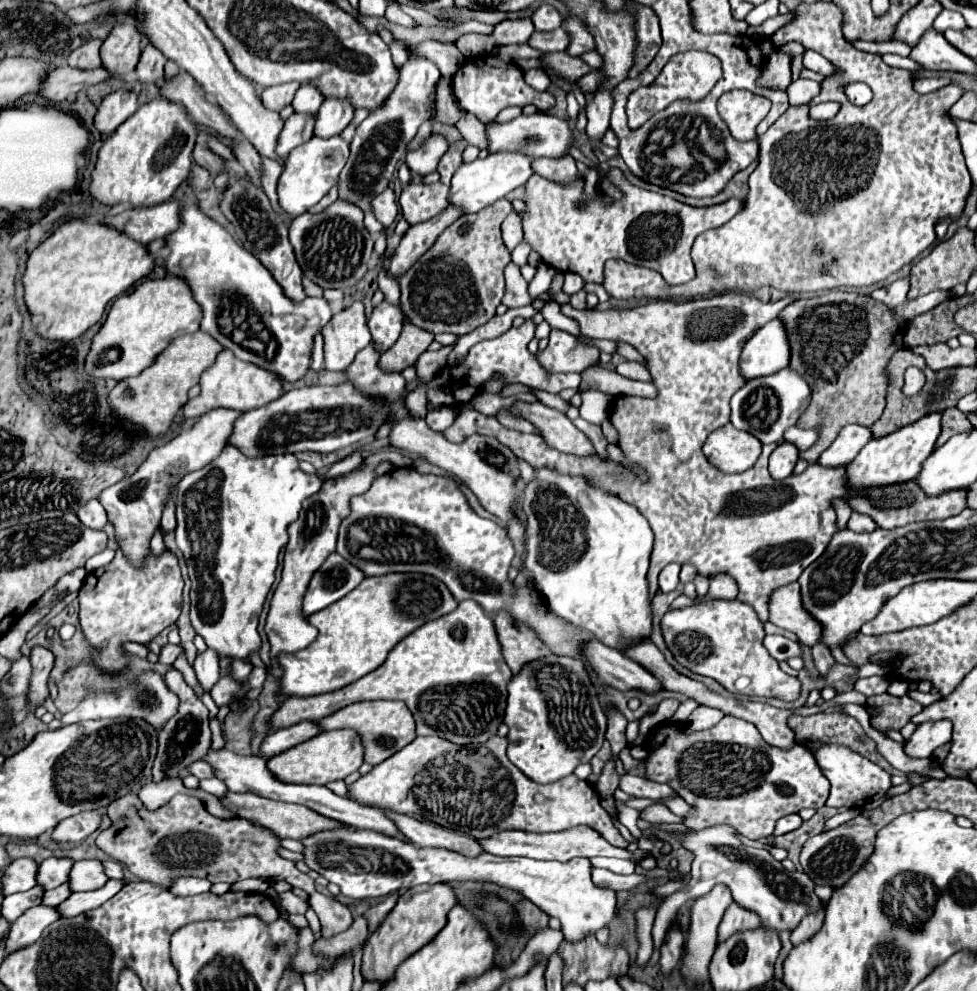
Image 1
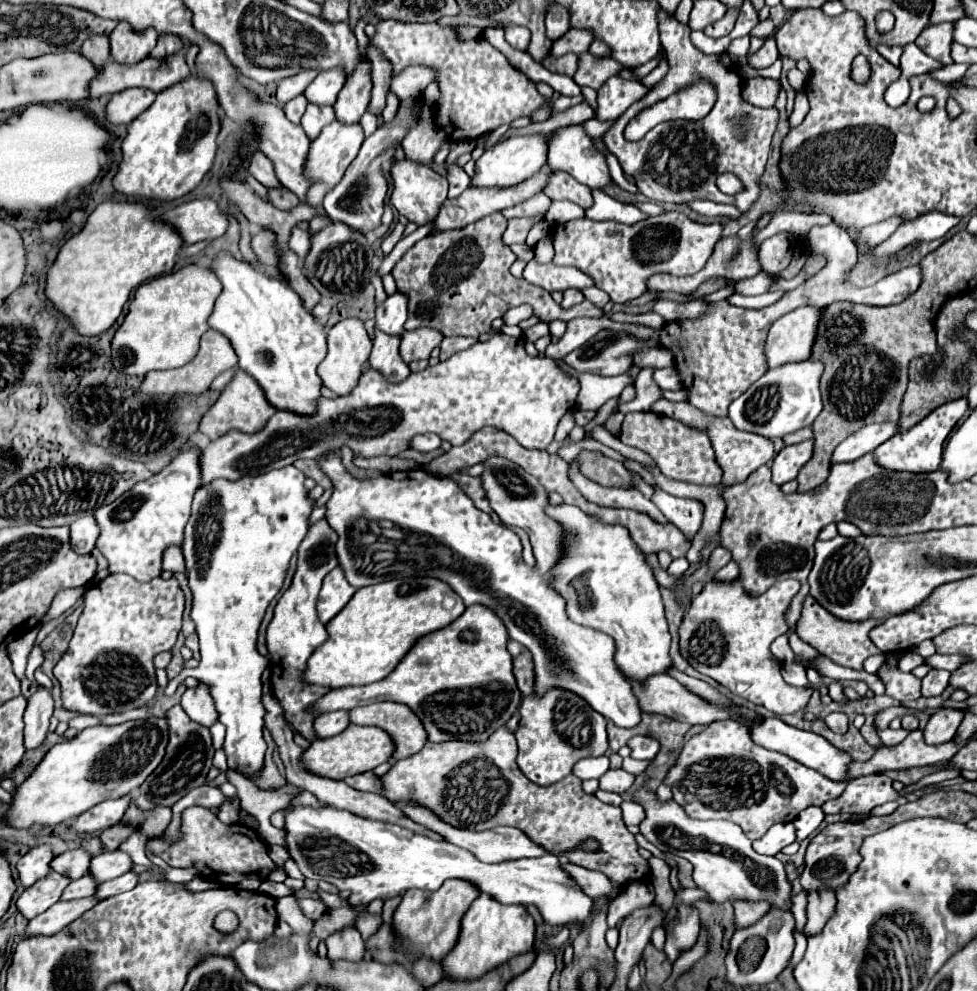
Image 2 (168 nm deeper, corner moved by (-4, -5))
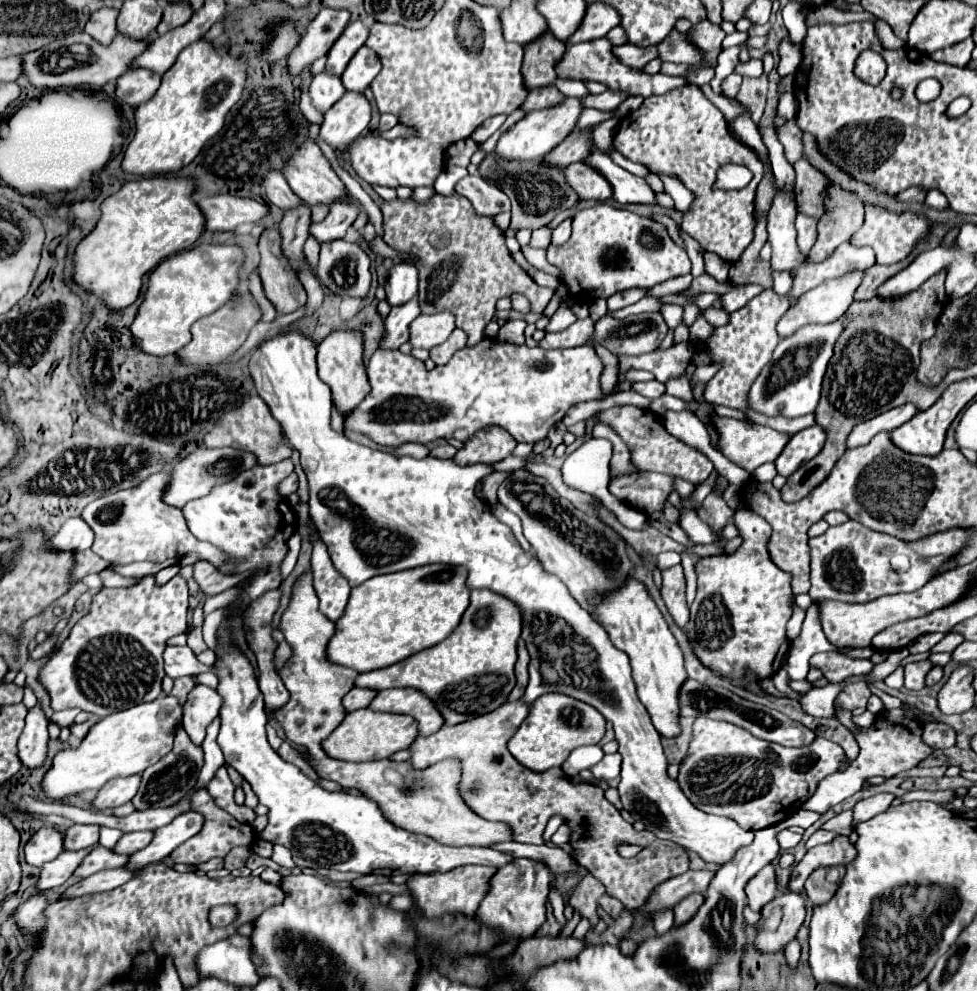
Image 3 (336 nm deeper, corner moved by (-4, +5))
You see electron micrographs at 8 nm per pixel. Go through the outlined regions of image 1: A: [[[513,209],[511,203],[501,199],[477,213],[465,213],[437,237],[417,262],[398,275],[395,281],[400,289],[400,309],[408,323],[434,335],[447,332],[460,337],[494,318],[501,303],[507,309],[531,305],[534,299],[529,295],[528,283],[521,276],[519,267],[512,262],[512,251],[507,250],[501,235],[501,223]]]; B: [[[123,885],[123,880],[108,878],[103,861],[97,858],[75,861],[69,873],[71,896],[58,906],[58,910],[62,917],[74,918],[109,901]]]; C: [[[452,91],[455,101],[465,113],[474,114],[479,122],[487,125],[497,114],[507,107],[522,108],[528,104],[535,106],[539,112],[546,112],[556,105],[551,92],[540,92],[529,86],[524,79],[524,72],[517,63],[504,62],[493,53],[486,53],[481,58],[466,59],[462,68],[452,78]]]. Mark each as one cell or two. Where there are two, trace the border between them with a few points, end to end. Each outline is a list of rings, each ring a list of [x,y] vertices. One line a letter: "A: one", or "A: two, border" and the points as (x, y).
A: two, border (511, 262), (503, 269), (505, 291), (501, 299), (502, 302)
B: two, border (109, 879), (95, 889), (72, 892)
C: one

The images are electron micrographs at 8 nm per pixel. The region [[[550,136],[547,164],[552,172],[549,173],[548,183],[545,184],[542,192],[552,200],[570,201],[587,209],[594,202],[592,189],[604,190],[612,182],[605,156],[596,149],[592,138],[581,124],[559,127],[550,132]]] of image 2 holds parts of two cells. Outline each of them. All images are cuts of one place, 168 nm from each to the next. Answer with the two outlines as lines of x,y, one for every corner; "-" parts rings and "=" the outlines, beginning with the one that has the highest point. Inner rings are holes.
581,124
559,127
550,132
550,136
551,138
548,139
547,164
552,171
566,171
577,182
584,183
591,190
604,190
612,182
605,156
596,149
592,138
585,132
=
552,171
548,175
548,183
542,190
552,200
566,200
587,209
593,204
591,188
584,183
577,182
566,171

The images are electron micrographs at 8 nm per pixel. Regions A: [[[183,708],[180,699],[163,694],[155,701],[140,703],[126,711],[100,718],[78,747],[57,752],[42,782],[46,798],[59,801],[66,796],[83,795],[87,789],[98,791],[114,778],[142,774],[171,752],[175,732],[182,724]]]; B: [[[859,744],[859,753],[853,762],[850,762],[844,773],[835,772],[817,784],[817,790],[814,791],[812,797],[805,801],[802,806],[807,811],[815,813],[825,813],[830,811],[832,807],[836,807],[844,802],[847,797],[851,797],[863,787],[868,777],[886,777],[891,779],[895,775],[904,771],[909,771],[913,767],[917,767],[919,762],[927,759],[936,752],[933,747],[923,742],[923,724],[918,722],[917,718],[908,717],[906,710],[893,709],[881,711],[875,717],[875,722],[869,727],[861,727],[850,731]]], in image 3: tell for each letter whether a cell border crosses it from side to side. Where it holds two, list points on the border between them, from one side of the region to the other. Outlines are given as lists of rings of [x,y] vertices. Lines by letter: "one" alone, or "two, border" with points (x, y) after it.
A: one
B: one

